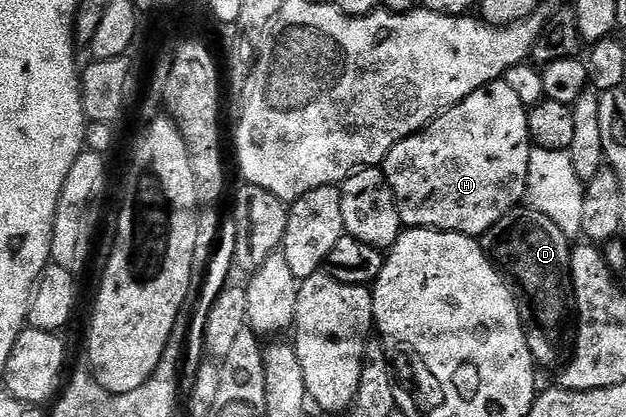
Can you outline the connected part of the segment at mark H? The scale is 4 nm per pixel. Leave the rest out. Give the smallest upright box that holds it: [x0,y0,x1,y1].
[388,79,532,233]

